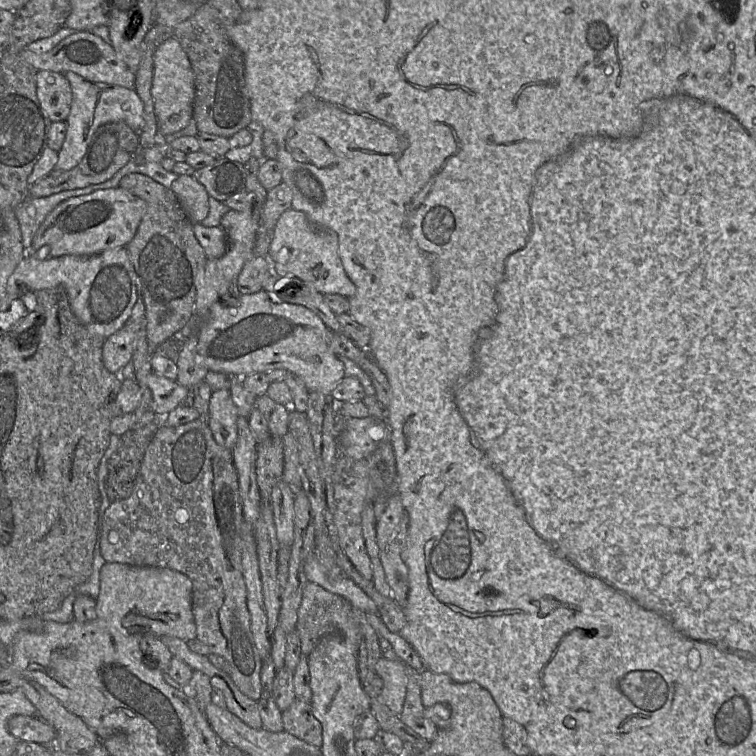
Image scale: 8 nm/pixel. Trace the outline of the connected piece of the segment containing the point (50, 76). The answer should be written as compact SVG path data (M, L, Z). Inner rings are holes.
M37 71L36 87L45 115L52 122L65 122L72 103L72 89L66 77L53 71Z

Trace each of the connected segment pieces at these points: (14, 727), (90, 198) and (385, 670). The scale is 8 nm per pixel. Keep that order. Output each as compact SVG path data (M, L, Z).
M13 716L8 721L8 730L21 741L42 745L55 744L55 729L38 716Z
M120 186L69 198L45 218L26 253L36 254L43 246L49 246L50 257L92 256L106 250L127 248L146 210L147 204L144 200Z
M381 657L375 665L376 674L383 680L378 700L399 716L403 710L407 692L407 667L401 660Z

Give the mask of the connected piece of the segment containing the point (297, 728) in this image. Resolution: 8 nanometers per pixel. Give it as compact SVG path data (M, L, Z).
M298 698L282 712L284 730L318 748L323 743L322 725L314 716L310 704Z

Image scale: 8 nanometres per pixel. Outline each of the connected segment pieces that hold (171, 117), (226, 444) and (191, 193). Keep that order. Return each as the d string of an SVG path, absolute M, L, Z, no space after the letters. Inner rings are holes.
M175 36L166 39L156 47L153 60L151 94L154 100L157 132L165 137L184 129L193 118L194 73L188 55Z
M226 389L213 391L206 419L215 441L222 447L232 450L237 440L238 409Z
M179 175L171 185L190 221L201 223L209 214L209 197L205 187L193 175Z

